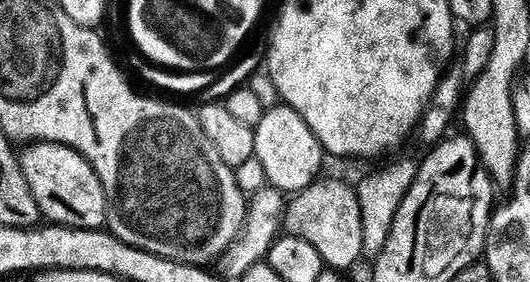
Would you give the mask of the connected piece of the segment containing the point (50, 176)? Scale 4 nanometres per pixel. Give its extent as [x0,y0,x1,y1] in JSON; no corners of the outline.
[19,141,109,229]

